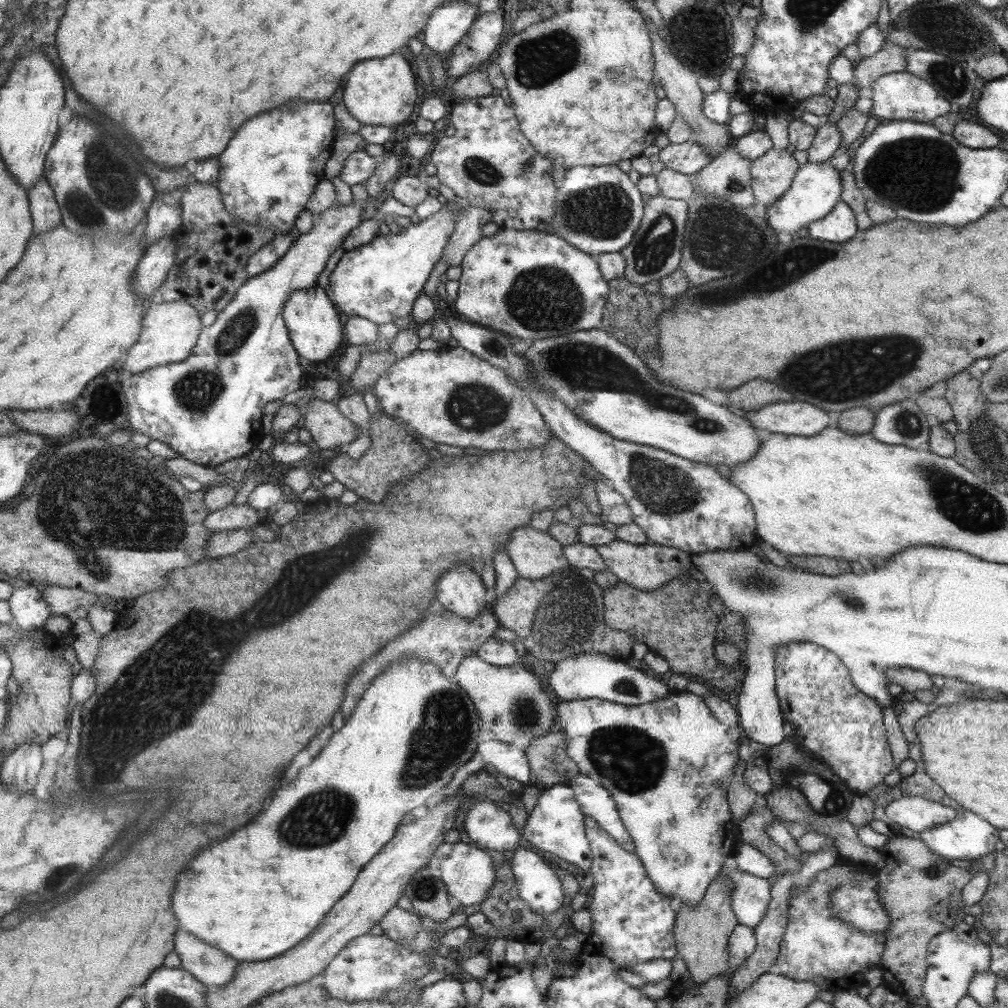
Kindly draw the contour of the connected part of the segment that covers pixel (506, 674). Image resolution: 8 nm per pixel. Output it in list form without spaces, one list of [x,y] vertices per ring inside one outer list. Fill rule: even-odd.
[[[474,653],[461,659],[454,680],[471,697],[479,714],[480,725],[499,742],[515,744],[519,738],[531,741],[548,734],[547,730],[555,718],[555,708],[541,690],[537,676],[531,678],[531,672],[523,670],[521,666],[499,668],[482,661]]]

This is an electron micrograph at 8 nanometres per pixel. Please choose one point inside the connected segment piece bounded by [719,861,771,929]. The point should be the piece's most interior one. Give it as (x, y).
(750, 896)

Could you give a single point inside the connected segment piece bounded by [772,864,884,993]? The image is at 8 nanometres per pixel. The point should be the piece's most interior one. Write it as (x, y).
(816, 947)

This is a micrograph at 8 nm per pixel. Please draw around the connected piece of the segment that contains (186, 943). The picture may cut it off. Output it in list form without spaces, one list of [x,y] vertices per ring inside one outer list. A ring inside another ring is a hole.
[[[182,929],[177,932],[175,946],[181,966],[206,986],[216,988],[233,980],[239,962],[219,948]]]

